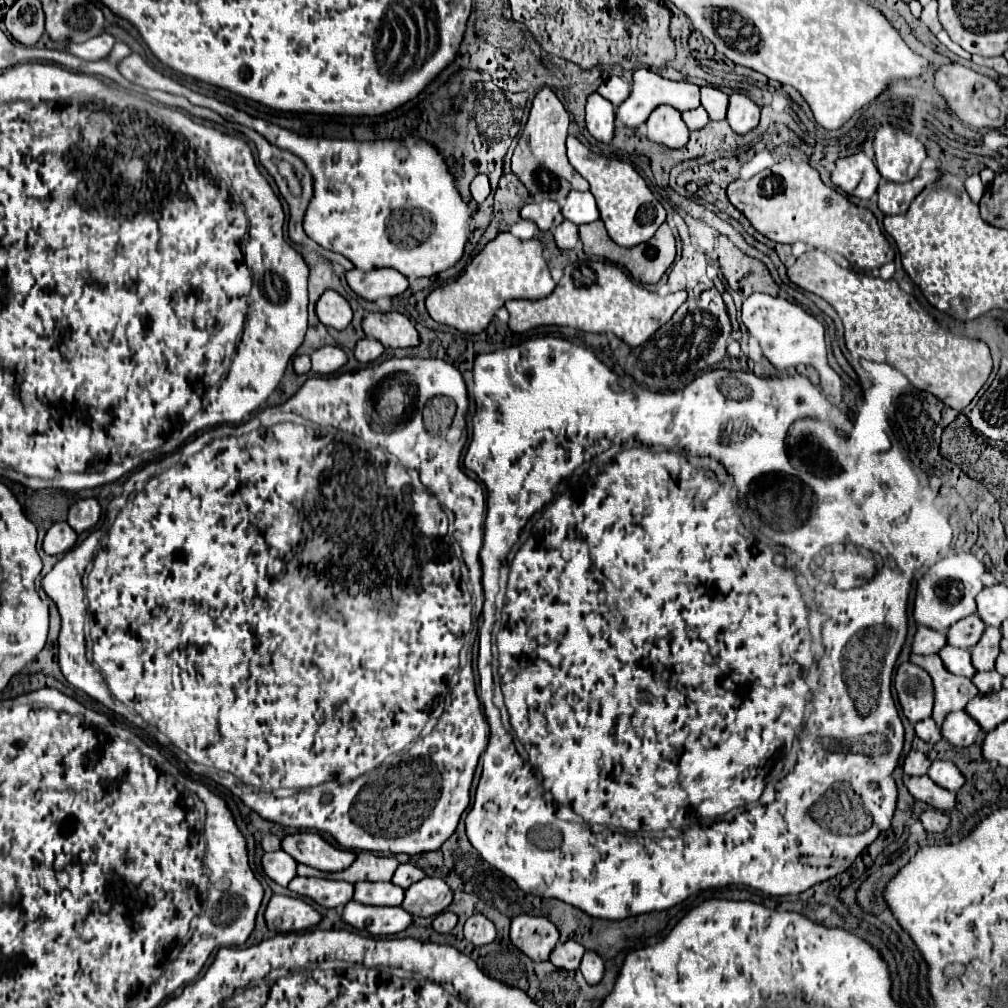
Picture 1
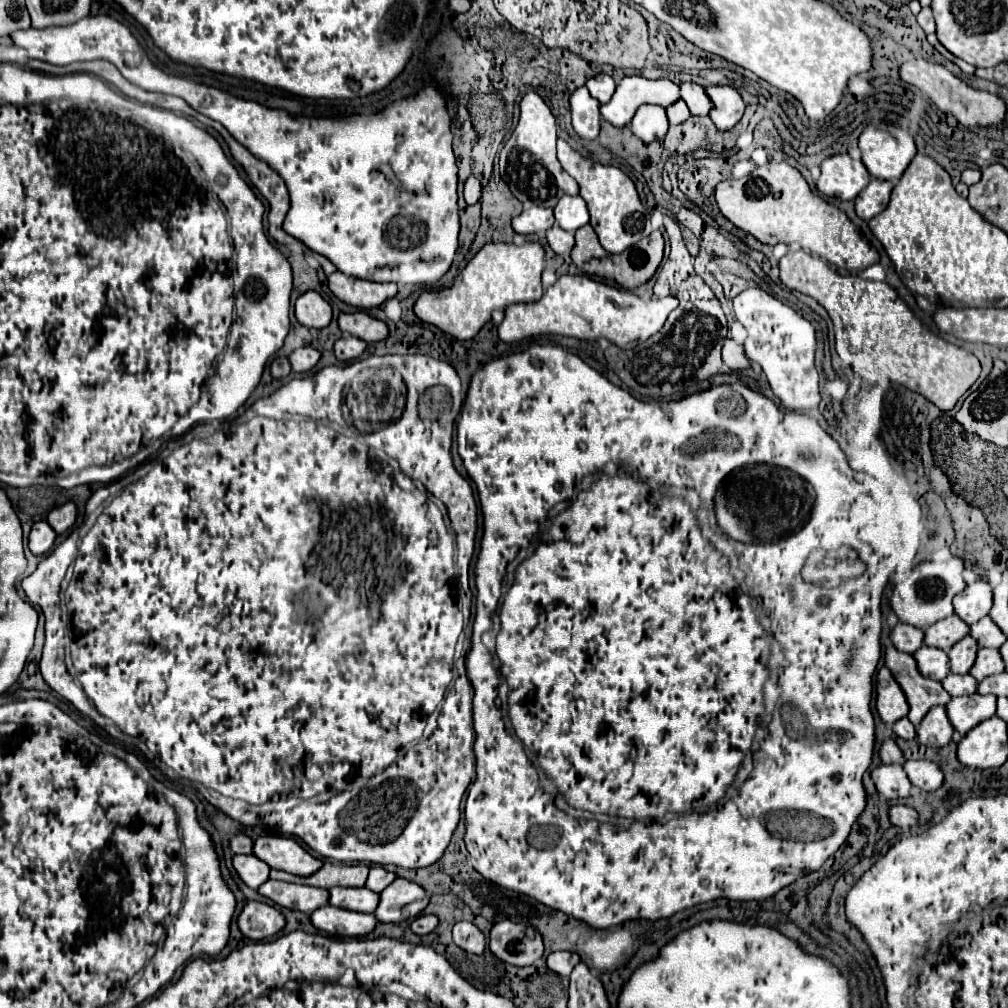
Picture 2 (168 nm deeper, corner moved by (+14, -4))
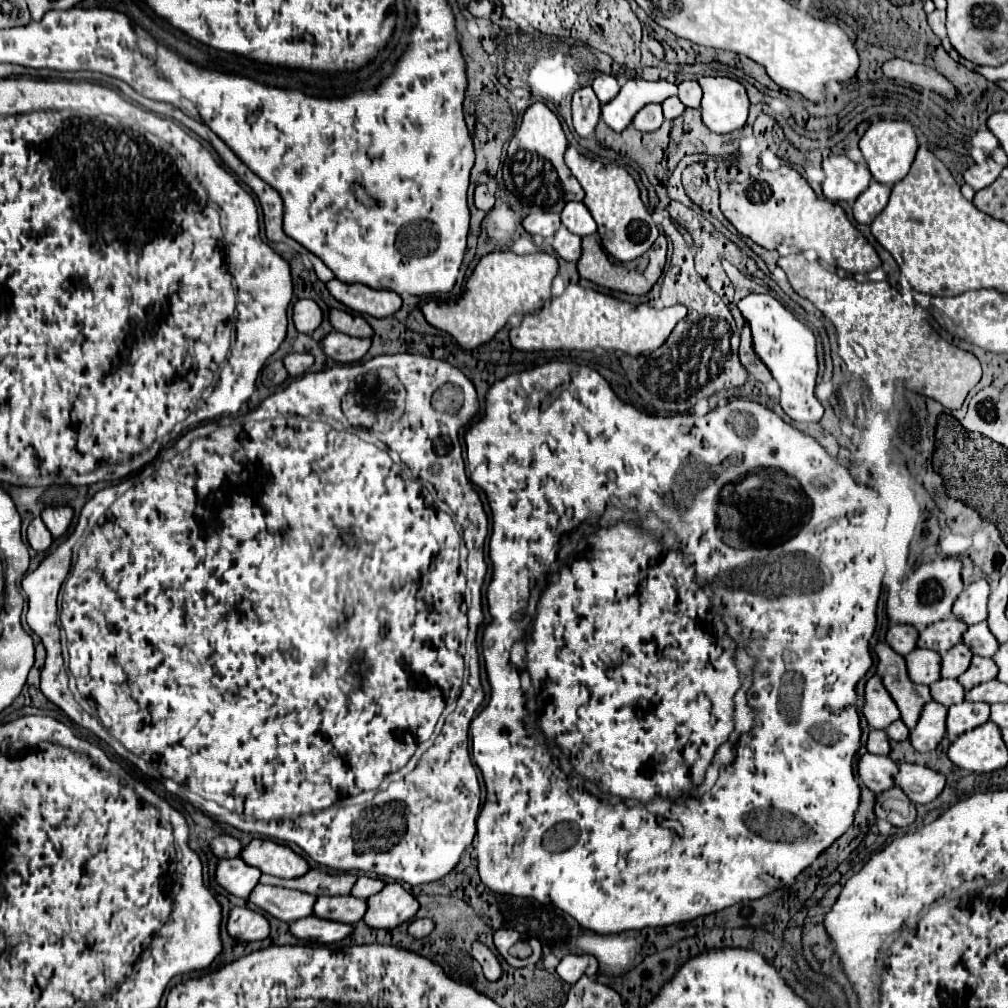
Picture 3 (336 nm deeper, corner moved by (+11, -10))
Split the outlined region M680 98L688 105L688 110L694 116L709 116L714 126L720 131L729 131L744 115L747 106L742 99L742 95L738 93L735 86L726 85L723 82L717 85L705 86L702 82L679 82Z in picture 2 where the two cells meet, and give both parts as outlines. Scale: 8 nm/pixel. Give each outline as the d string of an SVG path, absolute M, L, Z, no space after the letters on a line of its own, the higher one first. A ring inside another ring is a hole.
M679 82L680 98L688 105L688 110L694 116L709 116L710 99L705 95L705 85L702 82Z
M719 82L717 85L705 86L704 91L712 105L709 118L714 126L724 132L735 127L742 119L747 106L742 95L736 90L736 85Z

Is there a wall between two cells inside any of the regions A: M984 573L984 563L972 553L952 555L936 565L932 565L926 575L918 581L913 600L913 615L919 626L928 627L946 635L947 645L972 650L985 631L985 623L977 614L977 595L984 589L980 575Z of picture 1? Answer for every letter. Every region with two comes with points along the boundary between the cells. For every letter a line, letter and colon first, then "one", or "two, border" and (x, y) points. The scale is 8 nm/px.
A: two, border (976, 614), (973, 613), (960, 618), (945, 634)

